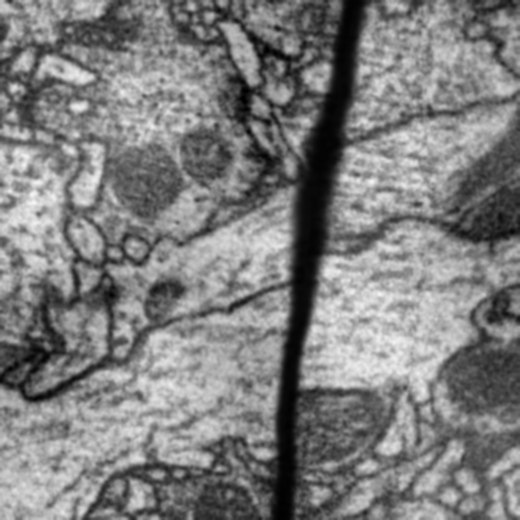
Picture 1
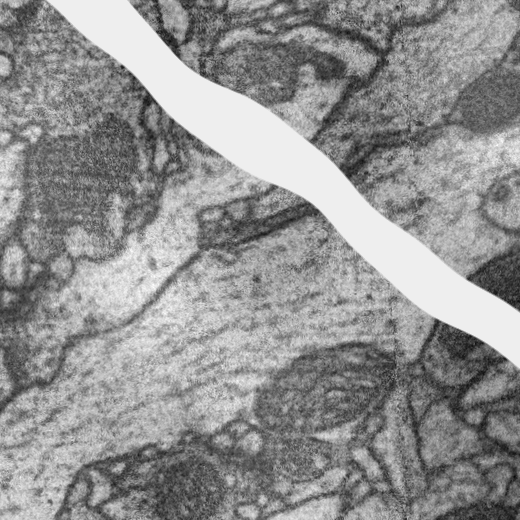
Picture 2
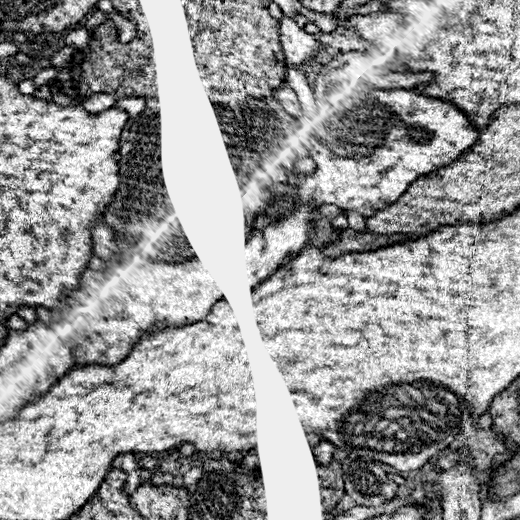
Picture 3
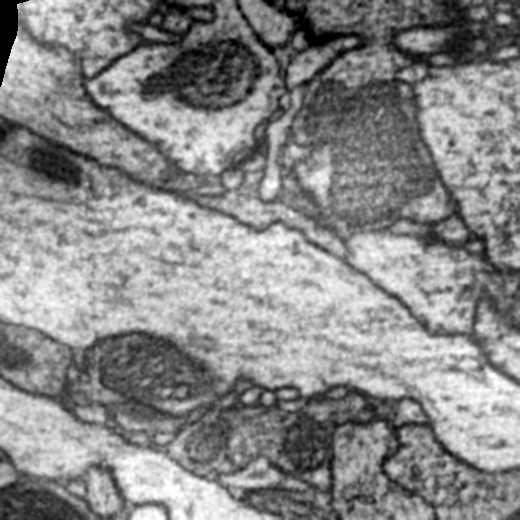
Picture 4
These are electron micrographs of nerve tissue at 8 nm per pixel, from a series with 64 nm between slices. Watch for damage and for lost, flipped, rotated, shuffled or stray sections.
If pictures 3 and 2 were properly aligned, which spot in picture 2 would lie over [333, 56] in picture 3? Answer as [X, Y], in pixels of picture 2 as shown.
[220, 27]

